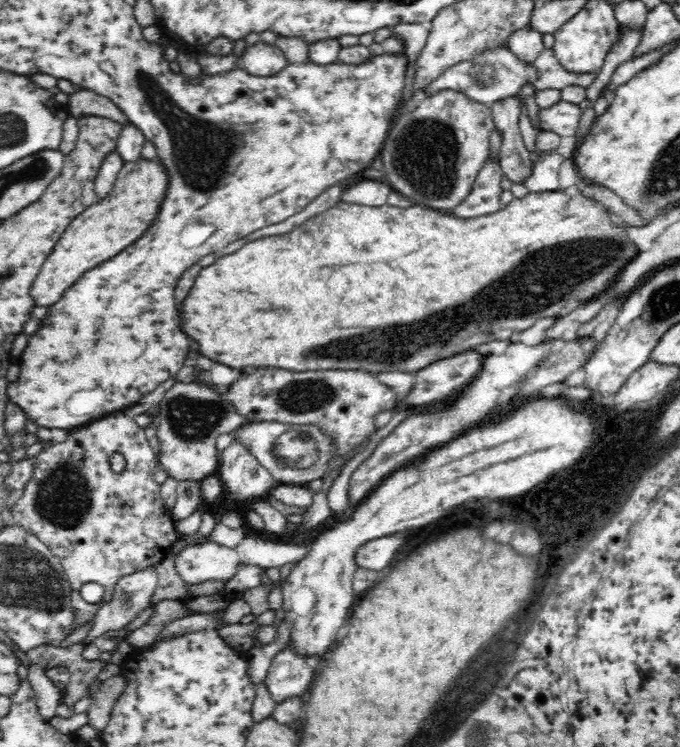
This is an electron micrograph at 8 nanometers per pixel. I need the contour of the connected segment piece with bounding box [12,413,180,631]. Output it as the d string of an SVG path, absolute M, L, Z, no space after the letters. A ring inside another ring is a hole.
M120 413L109 414L107 417L86 424L86 426L71 430L63 441L52 441L50 446L46 447L43 452L40 452L35 457L35 470L32 472L32 478L30 478L30 482L23 488L23 495L16 501L16 506L12 508L12 516L14 516L14 522L16 524L20 524L21 528L28 530L40 539L54 553L54 556L58 557L60 563L62 563L67 580L70 581L70 586L72 587L72 609L74 609L72 631L75 631L75 628L92 619L96 611L112 598L114 586L118 584L118 580L122 576L134 574L134 572L155 566L169 557L169 549L172 544L178 541L180 533L176 530L176 521L171 514L171 510L164 505L164 500L160 497L160 484L154 481L154 471L156 470L156 466L158 466L159 456L156 456L154 448L150 446L148 438L145 436L145 430L138 427L138 424L132 418L128 418L128 416ZM116 453L122 454L126 461L126 468L122 470L122 473L116 473L110 467L110 456ZM88 582L98 582L100 586L104 586L103 599L99 603L88 603L80 596L80 588L84 584L88 584Z

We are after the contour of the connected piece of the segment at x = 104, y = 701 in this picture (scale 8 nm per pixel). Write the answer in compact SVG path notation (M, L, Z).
M122 674L113 676L100 684L98 692L87 710L88 725L102 731L109 723L112 707L126 686Z

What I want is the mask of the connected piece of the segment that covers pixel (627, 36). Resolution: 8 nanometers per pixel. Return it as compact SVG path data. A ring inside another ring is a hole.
M619 26L619 36L614 47L604 60L602 68L594 78L594 82L590 82L587 89L587 98L590 100L590 105L594 105L600 97L600 90L608 86L611 81L611 76L614 70L623 62L628 62L634 56L636 48L640 46L642 30L637 28L621 28Z

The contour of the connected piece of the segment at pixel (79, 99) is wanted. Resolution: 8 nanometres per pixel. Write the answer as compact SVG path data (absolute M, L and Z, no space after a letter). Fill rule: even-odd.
M90 89L74 91L69 95L69 112L78 117L81 115L104 117L126 126L129 120L121 108L118 108L108 97Z

